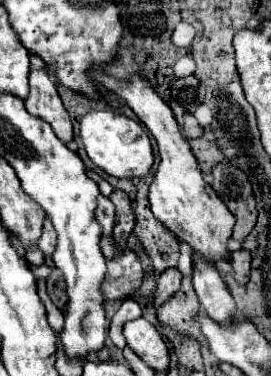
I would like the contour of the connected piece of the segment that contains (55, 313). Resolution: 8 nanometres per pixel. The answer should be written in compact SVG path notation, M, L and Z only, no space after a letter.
M38 281L38 293L40 293L40 299L46 308L47 320L50 327L55 332L60 332L64 326L64 315L61 310L53 304L48 293L46 293L46 281Z

